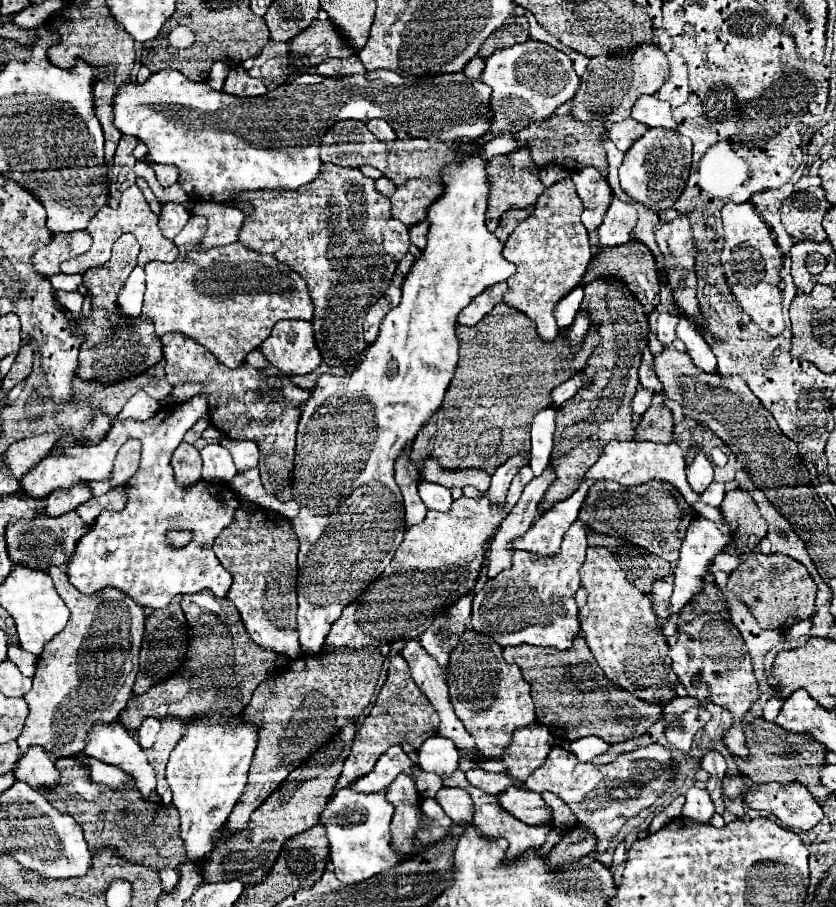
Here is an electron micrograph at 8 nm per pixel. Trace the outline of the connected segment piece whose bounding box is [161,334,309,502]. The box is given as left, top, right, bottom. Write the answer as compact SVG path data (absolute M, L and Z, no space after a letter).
M165 334L161 342L167 382L171 386L201 384L209 402L207 412L215 428L223 430L223 434L233 440L253 440L261 452L259 470L265 490L275 494L281 502L291 500L295 428L301 412L299 406L307 400L309 392L293 386L289 378L277 378L247 364L231 370L219 364L209 350L183 334Z

